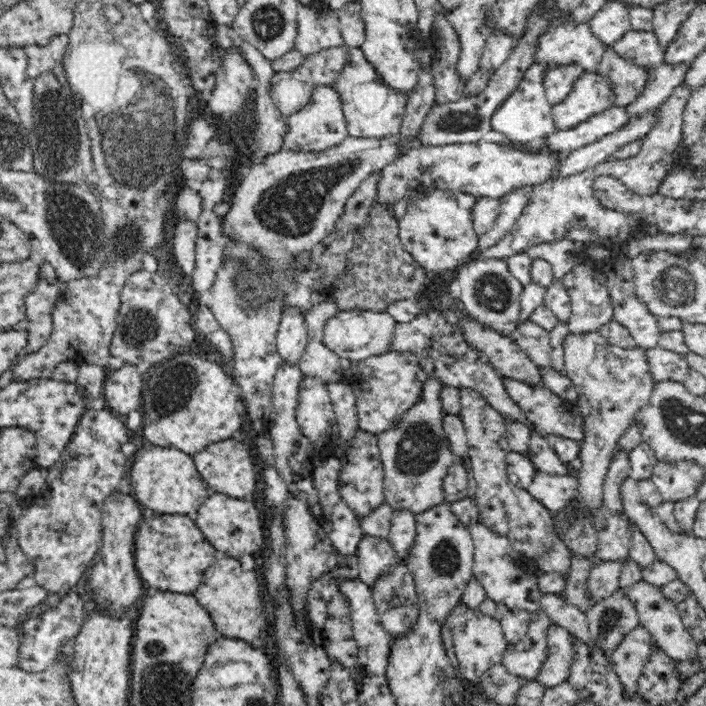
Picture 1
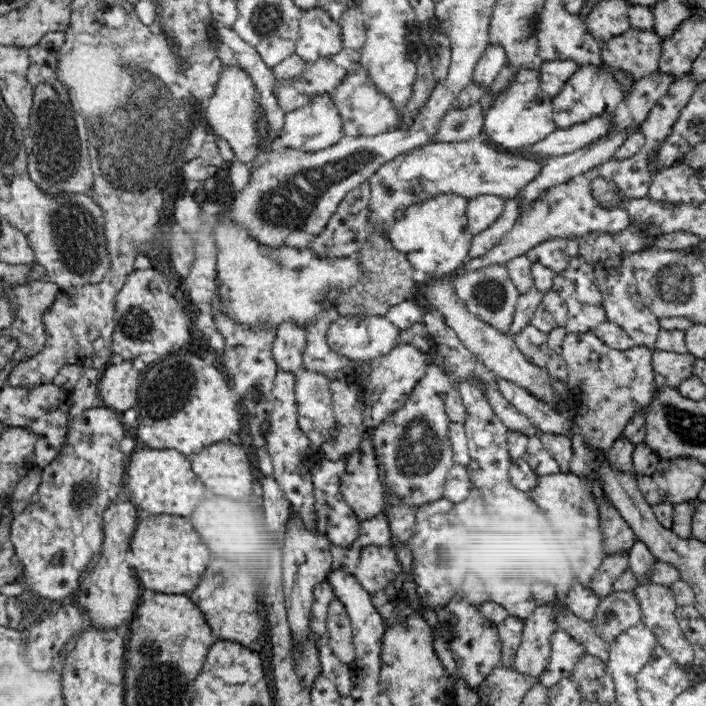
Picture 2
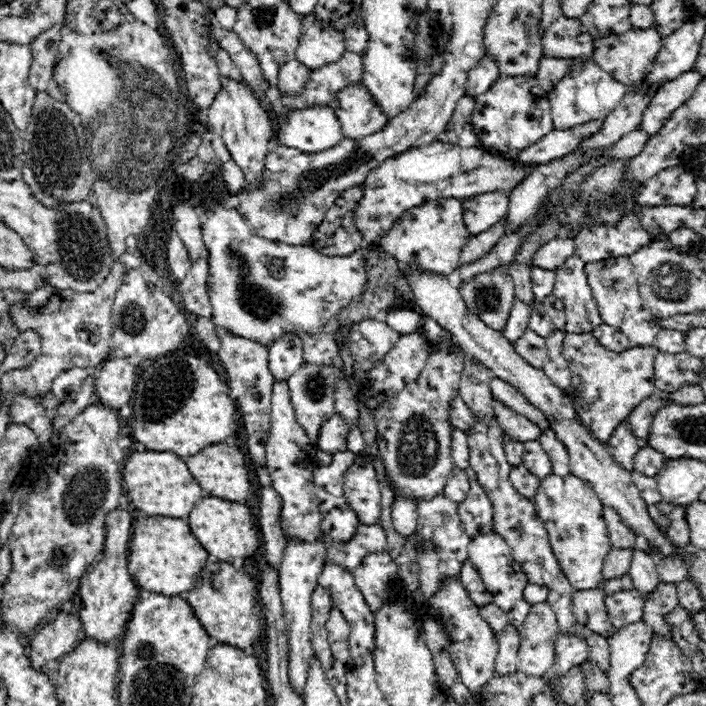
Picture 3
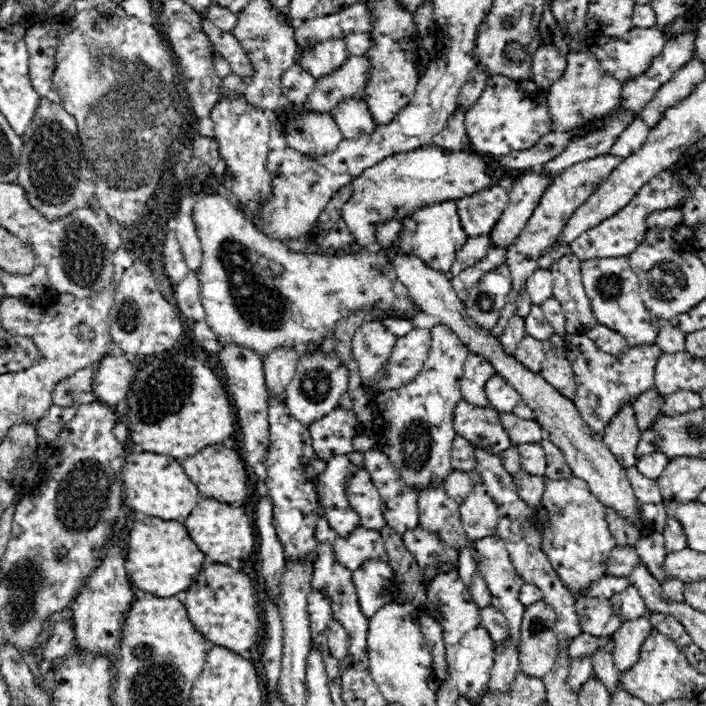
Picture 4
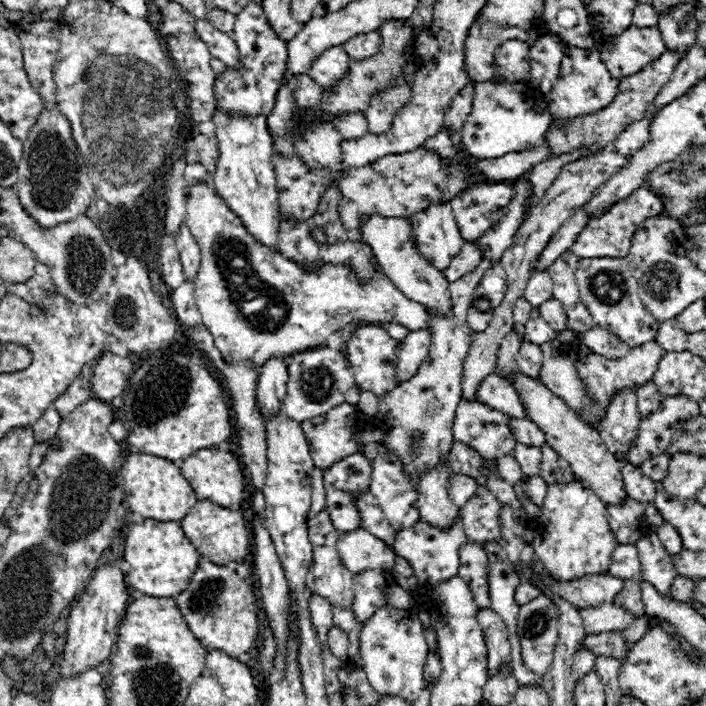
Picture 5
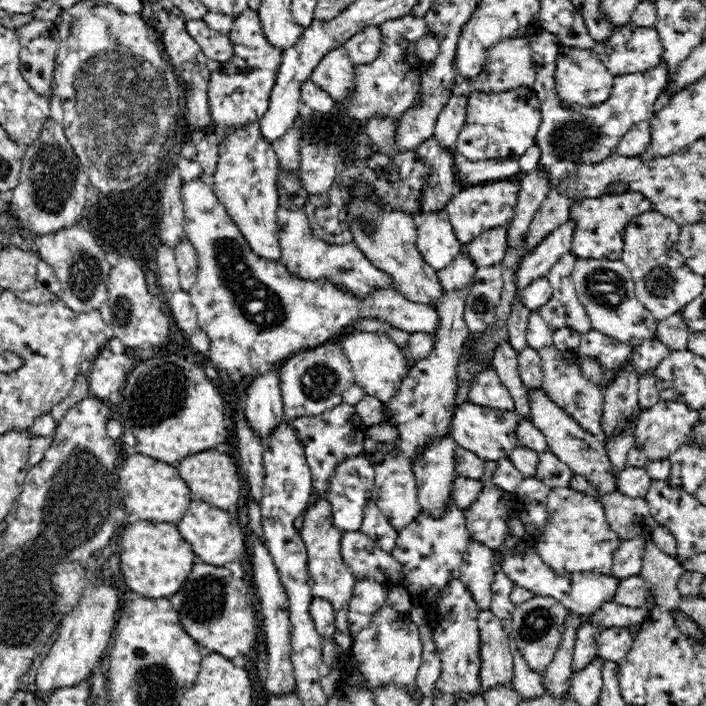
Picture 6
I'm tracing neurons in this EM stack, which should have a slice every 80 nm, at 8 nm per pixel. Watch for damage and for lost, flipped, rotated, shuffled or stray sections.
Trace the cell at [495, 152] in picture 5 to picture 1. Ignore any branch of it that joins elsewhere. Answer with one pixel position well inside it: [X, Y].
[526, 117]

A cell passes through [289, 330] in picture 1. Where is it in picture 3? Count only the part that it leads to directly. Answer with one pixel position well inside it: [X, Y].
[286, 357]

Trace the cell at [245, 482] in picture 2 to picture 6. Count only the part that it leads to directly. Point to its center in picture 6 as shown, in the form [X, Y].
[212, 477]

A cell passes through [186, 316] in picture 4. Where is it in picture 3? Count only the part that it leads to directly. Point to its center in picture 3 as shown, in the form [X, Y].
[194, 289]

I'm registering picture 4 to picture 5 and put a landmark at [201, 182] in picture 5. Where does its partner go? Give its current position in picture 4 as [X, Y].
[201, 182]

